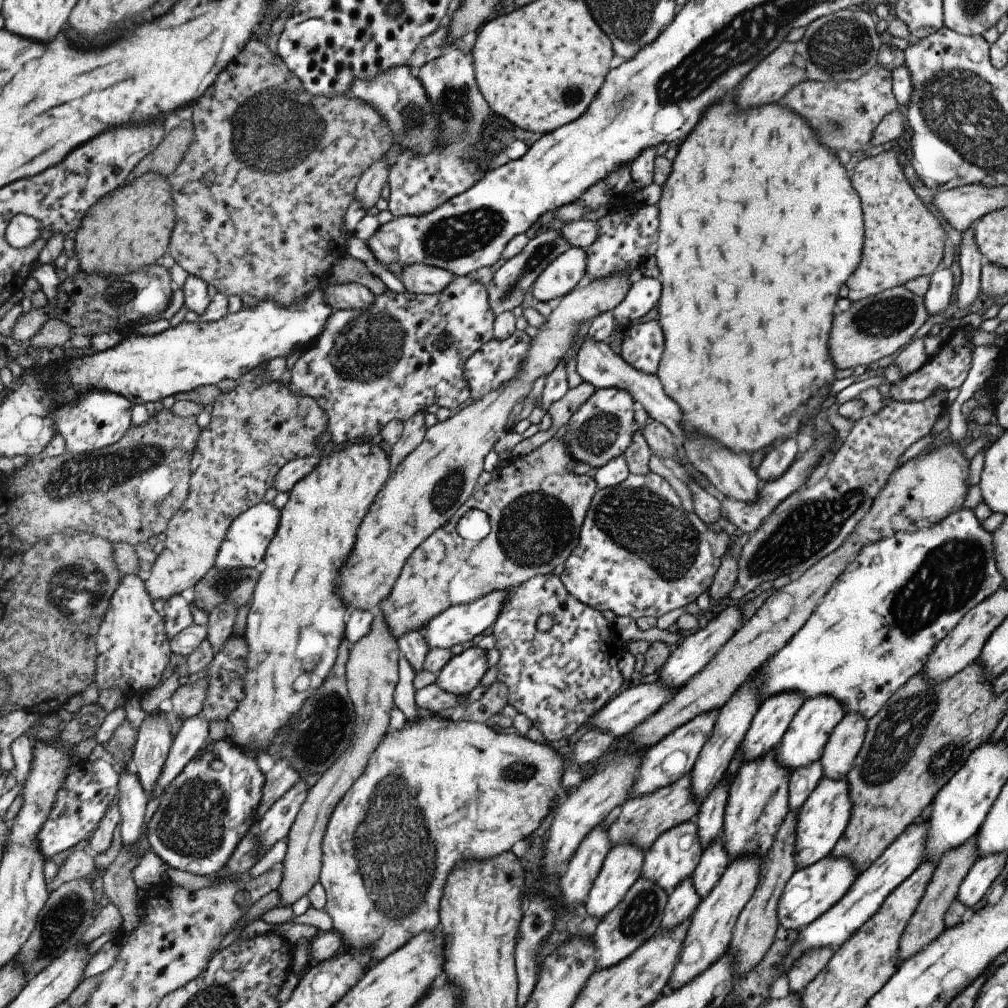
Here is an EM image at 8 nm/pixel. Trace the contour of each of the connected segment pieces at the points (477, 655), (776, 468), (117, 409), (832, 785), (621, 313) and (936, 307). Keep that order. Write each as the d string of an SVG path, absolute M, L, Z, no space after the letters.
M473 643L458 655L453 655L439 671L434 682L442 691L454 695L467 695L483 678L487 667L485 653Z
M787 438L785 442L781 442L779 446L775 446L771 452L765 454L761 466L755 470L759 480L776 479L781 476L796 459L797 444L795 444L795 438Z
M89 390L71 404L63 404L59 410L53 412L53 420L57 424L57 434L62 436L65 442L65 452L83 455L120 442L133 427L133 404L128 397L107 390Z
M825 775L817 781L815 788L807 795L798 810L795 827L795 852L794 859L796 870L805 868L824 856L830 854L830 850L843 834L850 817L852 802L848 795L848 782L844 777L830 779Z
M637 275L629 285L623 300L612 308L614 324L618 327L629 325L645 316L658 302L660 282L651 277Z
M938 267L930 276L929 286L923 298L923 306L928 316L940 314L947 308L952 300L953 277L949 268Z

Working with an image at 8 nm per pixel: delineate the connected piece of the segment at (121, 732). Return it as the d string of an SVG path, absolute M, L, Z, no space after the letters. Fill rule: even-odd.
M125 719L105 744L107 754L112 755L112 762L121 770L127 769L133 761L138 732L131 720Z

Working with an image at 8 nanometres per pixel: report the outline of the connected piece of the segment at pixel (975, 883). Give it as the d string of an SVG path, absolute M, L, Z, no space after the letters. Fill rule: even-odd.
M1007 851L981 855L976 858L963 877L956 894L956 898L961 901L961 904L971 907L987 892L991 882L1003 870L1006 858Z

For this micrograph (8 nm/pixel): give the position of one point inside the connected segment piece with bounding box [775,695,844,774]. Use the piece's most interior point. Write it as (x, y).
(803, 741)

